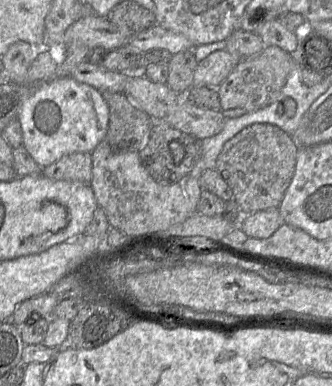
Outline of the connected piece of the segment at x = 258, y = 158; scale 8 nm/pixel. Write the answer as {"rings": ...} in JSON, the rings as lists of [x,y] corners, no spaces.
{"rings":[[[256,123],[244,128],[224,144],[215,169],[228,182],[243,214],[279,208],[294,175],[298,149],[294,137],[284,130],[272,124]]]}

